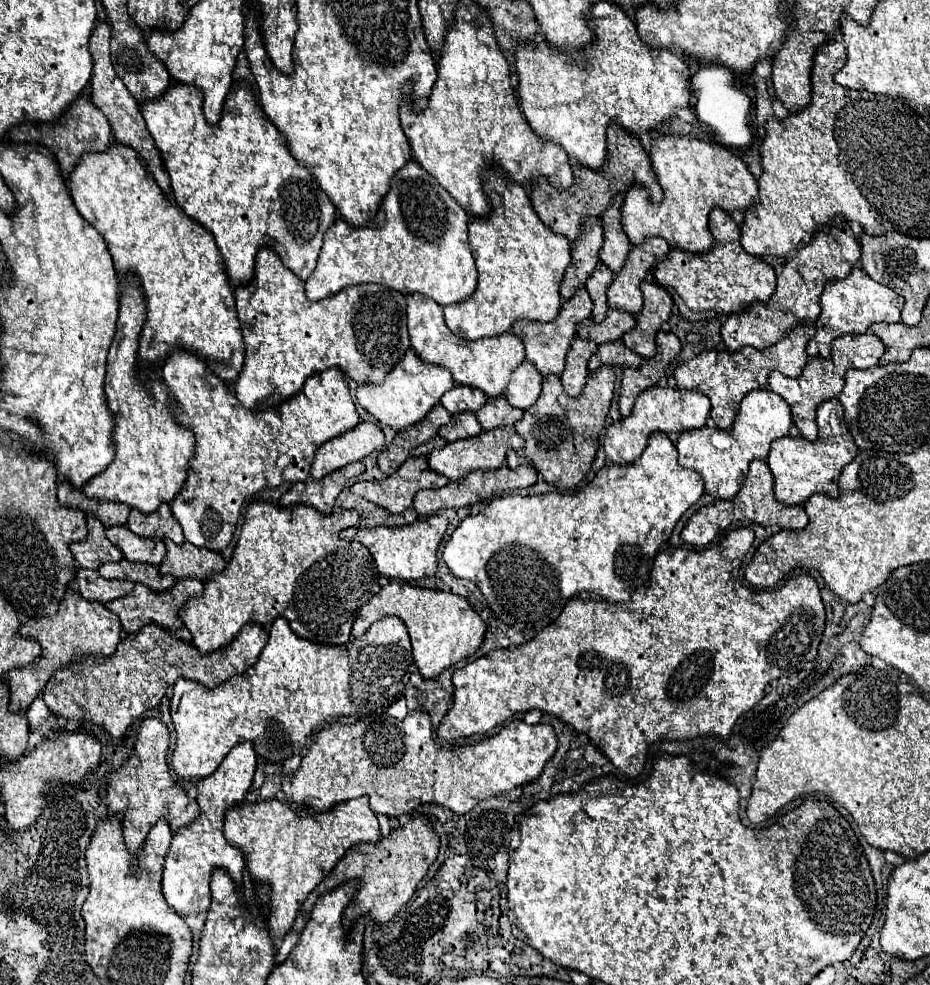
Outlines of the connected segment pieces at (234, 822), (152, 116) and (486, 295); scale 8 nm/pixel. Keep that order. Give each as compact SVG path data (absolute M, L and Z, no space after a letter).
M277 797L255 803L243 801L227 809L223 831L229 843L241 847L251 877L271 885L271 913L267 923L277 945L291 929L299 905L335 867L345 851L357 843L375 843L375 839L381 837L377 817L367 797L349 799L323 813L311 809L295 811Z
M247 81L233 85L217 125L209 125L203 115L203 93L197 87L183 83L171 83L161 97L145 101L141 105L141 113L171 177L175 203L193 221L203 223L203 227L215 235L215 243L225 259L227 275L233 285L247 283L253 277L255 255L265 245L275 249L281 261L299 279L305 281L313 273L323 235L335 221L335 205L319 187L313 173L309 173L307 167L299 165L295 157L291 157L285 135L281 135L281 131L265 117Z
M491 165L481 173L483 191L489 197L491 211L487 217L471 217L469 219L469 245L477 263L477 289L471 295L471 299L465 299L463 303L453 303L451 307L445 307L445 323L447 327L467 341L477 341L481 337L501 335L503 331L509 331L515 319L529 319L529 321L553 321L561 309L561 295L559 295L559 281L563 279L565 269L571 263L571 247L569 241L563 235L551 233L549 227L541 223L537 213L531 207L529 195L525 187L517 185L501 167Z

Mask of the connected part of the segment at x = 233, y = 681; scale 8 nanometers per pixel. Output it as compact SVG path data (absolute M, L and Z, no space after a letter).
M279 617L269 629L269 641L261 651L257 663L245 673L235 675L221 685L209 689L197 681L177 679L171 699L171 719L177 731L177 747L173 751L173 769L181 779L203 779L209 777L223 757L241 741L249 739L255 745L257 755L269 763L283 763L287 757L301 753L313 733L339 717L365 717L375 711L387 709L395 703L409 683L413 671L413 655L407 629L399 617L383 617L375 621L361 637L351 637L347 647L327 647L305 641L295 635L287 619Z

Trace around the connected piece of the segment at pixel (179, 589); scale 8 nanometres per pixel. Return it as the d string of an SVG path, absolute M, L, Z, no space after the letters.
M195 577L177 579L177 583L175 583L175 587L171 587L171 591L161 591L161 593L151 591L151 589L145 587L143 583L137 583L131 593L127 593L125 597L119 597L119 599L107 603L107 607L119 617L119 621L121 621L125 633L135 633L135 631L139 631L145 623L157 623L157 625L161 625L165 631L169 631L171 635L177 635L177 637L183 639L183 641L191 641L191 633L189 633L189 629L183 625L183 621L179 619L177 613L179 613L179 609L183 607L183 603L185 603L187 597L199 597L201 591L203 591L203 583L201 583L199 579L195 579Z

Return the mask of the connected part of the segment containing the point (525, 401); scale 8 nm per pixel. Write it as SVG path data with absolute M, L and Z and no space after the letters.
M523 361L511 373L511 381L509 381L507 391L505 391L507 401L513 407L529 409L541 393L541 381L543 381L543 377L535 371L535 365L529 363L529 361Z

